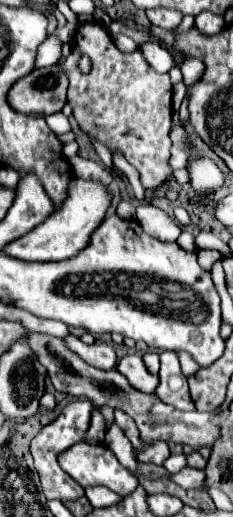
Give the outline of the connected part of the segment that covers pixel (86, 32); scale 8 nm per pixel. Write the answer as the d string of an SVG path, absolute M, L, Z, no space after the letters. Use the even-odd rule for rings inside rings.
M98 21L80 25L76 31L76 47L66 61L60 61L60 67L70 77L68 105L86 135L98 137L110 151L122 151L140 171L146 189L158 187L164 181L174 181L168 165L172 147L168 125L172 117L172 83L168 73L154 71L142 57L140 49L134 53L120 53L106 27ZM82 53L86 53L94 63L88 75L78 71L78 59Z

